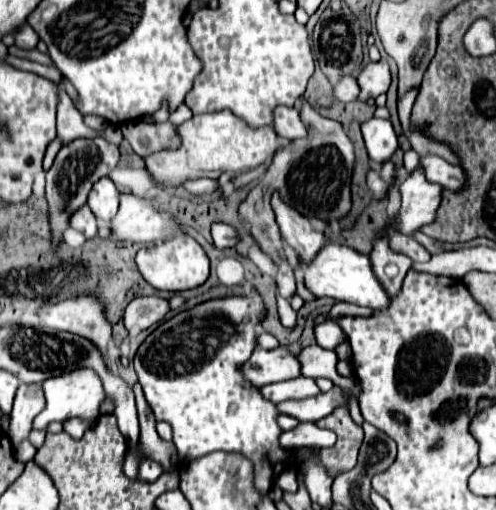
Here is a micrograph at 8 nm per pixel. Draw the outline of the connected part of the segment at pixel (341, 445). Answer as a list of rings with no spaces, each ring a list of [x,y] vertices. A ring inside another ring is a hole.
[[[344,404],[334,408],[326,418],[318,420],[316,426],[336,430],[336,436],[338,436],[332,448],[318,450],[318,460],[326,468],[328,475],[335,478],[341,472],[352,470],[356,466],[356,456],[362,446],[364,432],[350,418],[348,406]]]

